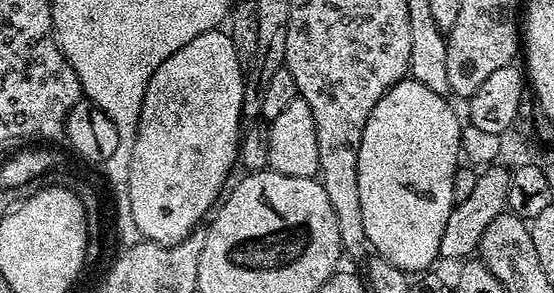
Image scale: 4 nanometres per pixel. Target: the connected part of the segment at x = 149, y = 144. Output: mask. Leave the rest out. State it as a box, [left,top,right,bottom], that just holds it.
[130,29,246,247]

